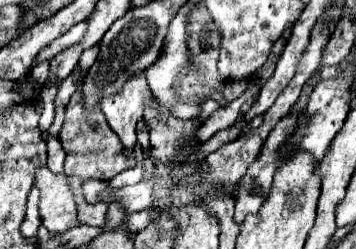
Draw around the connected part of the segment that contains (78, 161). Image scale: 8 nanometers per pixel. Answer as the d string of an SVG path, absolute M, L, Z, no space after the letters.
M76 93L72 95L72 99L66 107L66 119L64 119L64 125L62 125L58 137L60 137L60 143L66 151L64 173L66 175L78 175L82 181L86 181L86 179L110 181L118 173L132 169L136 165L134 153L124 157L124 145L120 143L118 135L106 123L106 117L102 115L100 105L88 113L84 109L84 103L76 101Z

